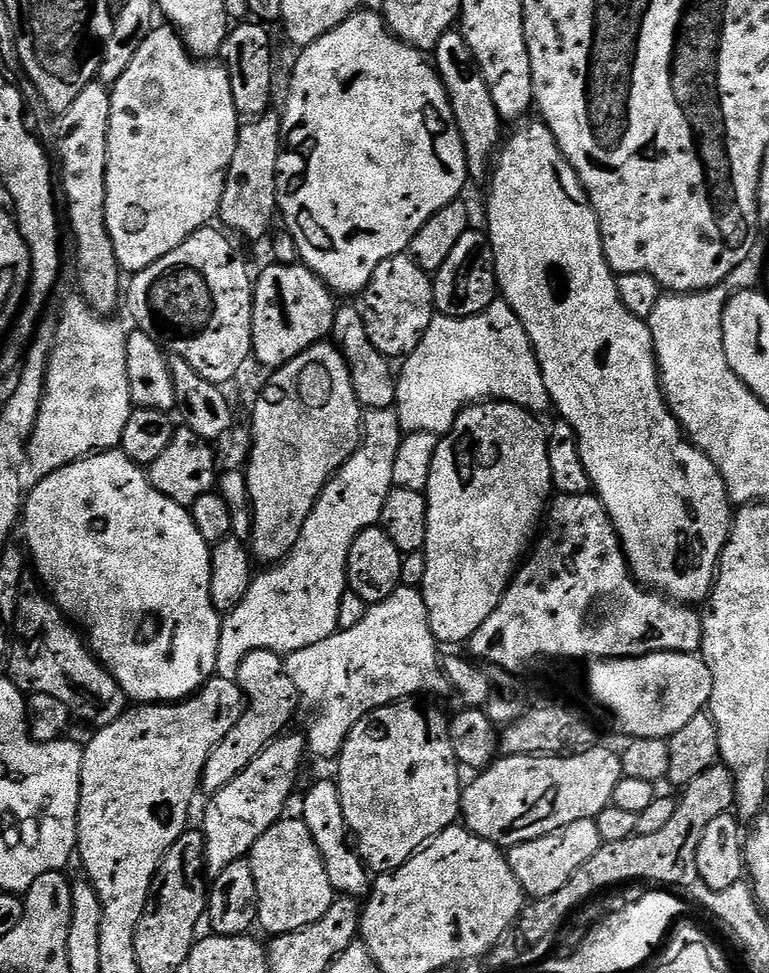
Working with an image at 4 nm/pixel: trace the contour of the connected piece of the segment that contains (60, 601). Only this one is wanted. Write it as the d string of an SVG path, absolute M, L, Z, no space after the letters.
M119 450L97 452L62 470L52 472L49 476L37 479L35 482L37 483L36 489L32 493L31 491L27 493L22 504L22 532L24 528L24 540L28 543L26 552L30 557L30 564L31 567L32 564L36 567L41 582L48 587L46 592L50 599L60 607L61 612L69 620L82 629L93 656L108 669L108 673L116 679L118 686L129 701L139 702L141 705L166 704L186 700L196 695L209 680L216 676L222 616L217 612L210 598L212 548L204 541L202 534L198 534L198 526L194 526L191 511L182 507L178 502L166 498L166 494L159 492L149 482L147 471Z

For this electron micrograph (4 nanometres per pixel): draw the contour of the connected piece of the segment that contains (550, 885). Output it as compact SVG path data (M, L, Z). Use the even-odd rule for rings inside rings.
M579 820L570 822L570 826L562 826L542 838L515 844L513 848L507 849L506 855L510 870L514 870L518 882L524 887L525 897L537 900L546 898L546 894L555 894L562 890L562 886L570 882L570 877L585 862L590 862L594 854L598 854L601 843L595 820Z

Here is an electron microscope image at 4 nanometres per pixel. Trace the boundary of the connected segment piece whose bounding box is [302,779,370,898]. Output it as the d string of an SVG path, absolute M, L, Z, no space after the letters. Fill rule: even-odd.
M335 779L320 780L305 794L302 819L318 846L318 854L322 854L326 874L337 893L340 896L367 897L370 891L370 869L361 860L359 851L350 843L348 823L342 814L340 785Z

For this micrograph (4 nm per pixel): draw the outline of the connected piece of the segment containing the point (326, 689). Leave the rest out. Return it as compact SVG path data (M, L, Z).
M401 585L391 596L371 605L366 617L362 618L358 626L339 629L330 638L289 653L285 657L284 669L294 682L299 709L312 716L310 728L306 731L306 746L309 753L324 760L335 761L350 730L366 714L382 706L396 704L400 700L419 697L418 694L449 695L451 684L444 674L438 650L438 642L430 630L429 611L426 610L423 593L417 588Z

